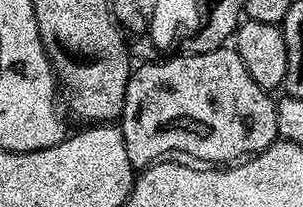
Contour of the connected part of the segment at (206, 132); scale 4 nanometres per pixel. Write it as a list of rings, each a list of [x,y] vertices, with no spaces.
[[[234,48],[171,57],[164,65],[143,65],[132,72],[125,87],[121,128],[129,163],[142,171],[166,158],[167,153],[188,153],[199,163],[235,163],[267,149],[279,137],[279,111],[272,94],[249,75]]]

